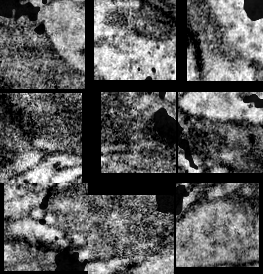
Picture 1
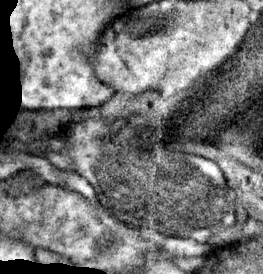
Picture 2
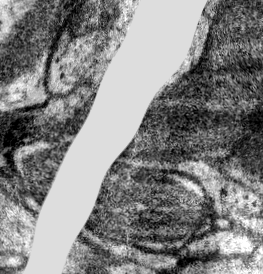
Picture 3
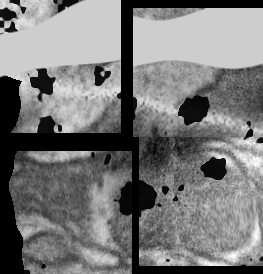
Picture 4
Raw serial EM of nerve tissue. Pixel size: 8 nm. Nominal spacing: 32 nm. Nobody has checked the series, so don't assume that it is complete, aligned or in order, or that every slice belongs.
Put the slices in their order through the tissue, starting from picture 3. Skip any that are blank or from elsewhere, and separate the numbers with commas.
3, 1, 2, 4

